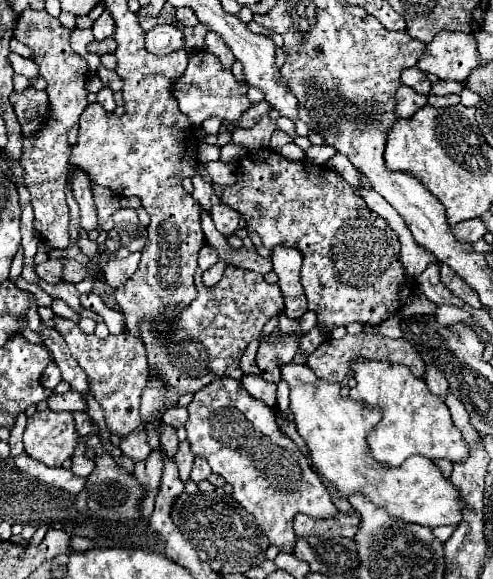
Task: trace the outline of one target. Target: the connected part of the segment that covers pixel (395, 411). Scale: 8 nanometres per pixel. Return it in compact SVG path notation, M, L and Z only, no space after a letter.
M365 362L353 366L355 386L349 390L349 398L363 402L371 408L379 408L383 418L369 434L369 448L377 462L397 468L409 456L425 456L431 460L447 458L451 462L463 462L469 454L461 432L453 426L449 408L437 396L433 396L425 380L415 378L409 368L389 362Z

